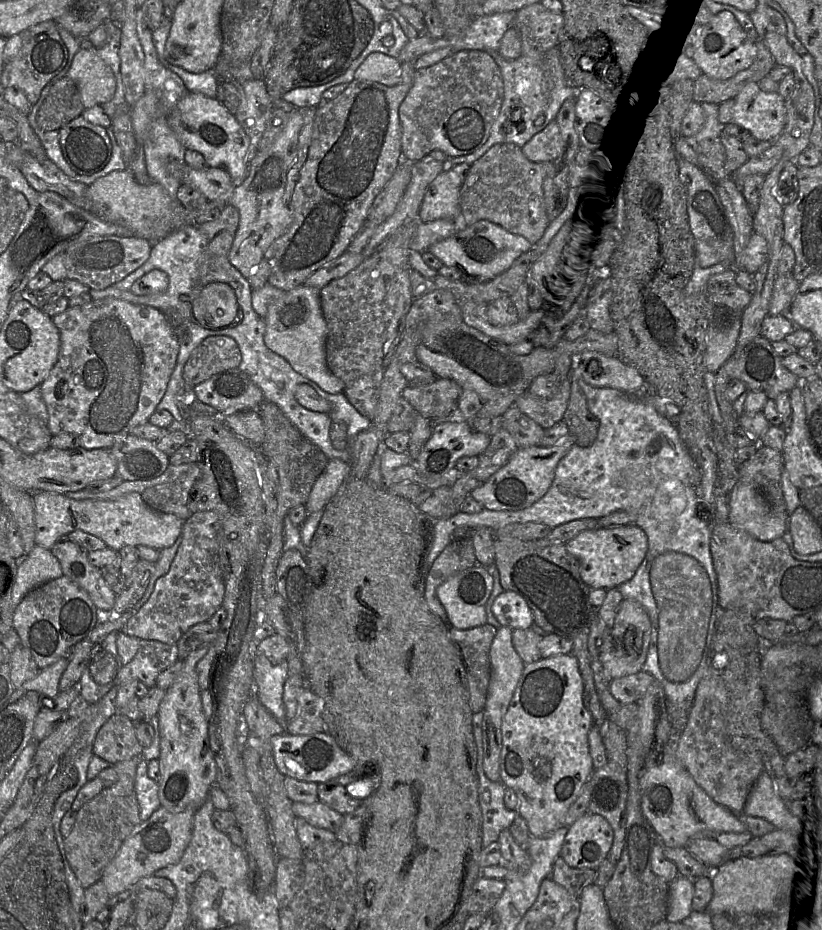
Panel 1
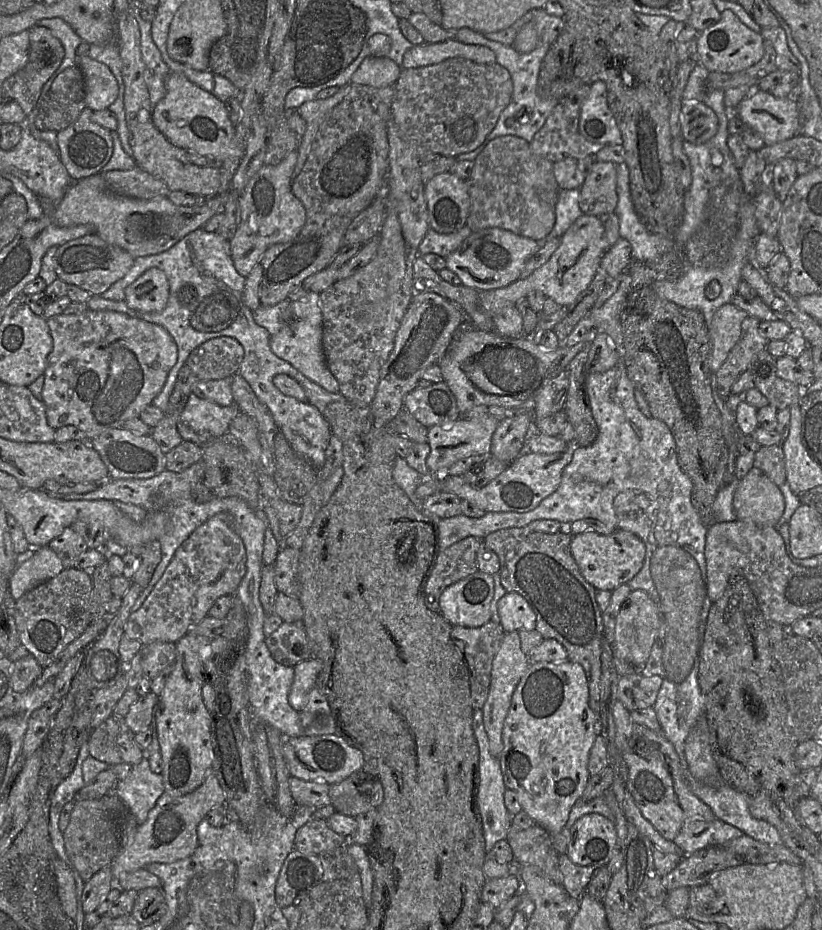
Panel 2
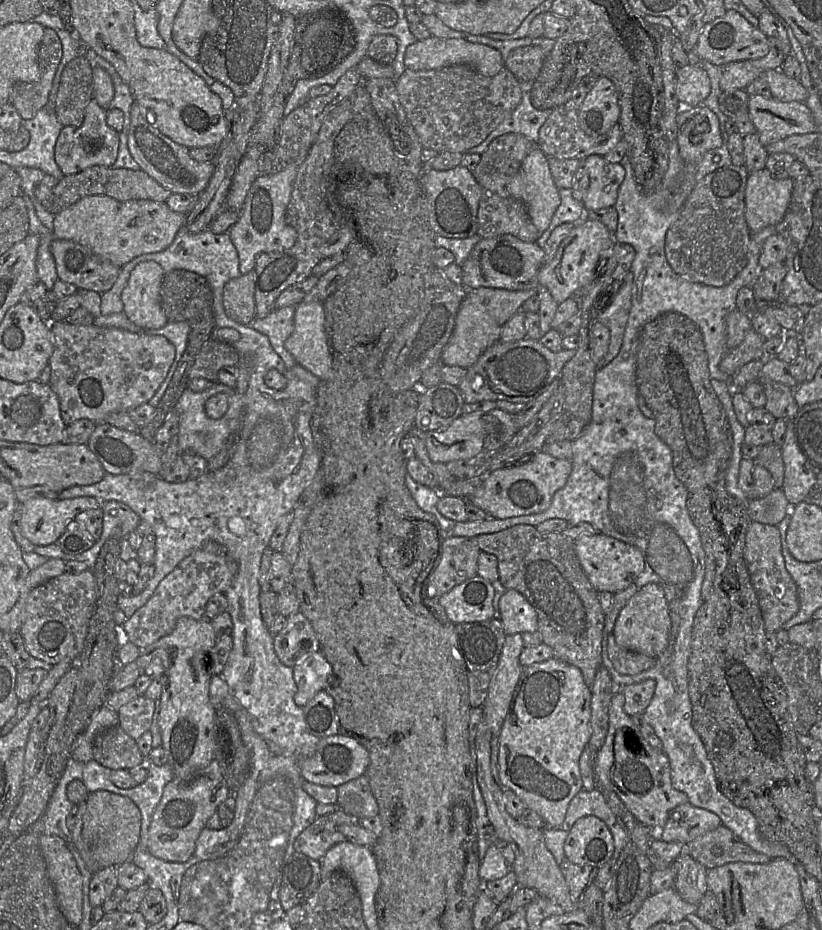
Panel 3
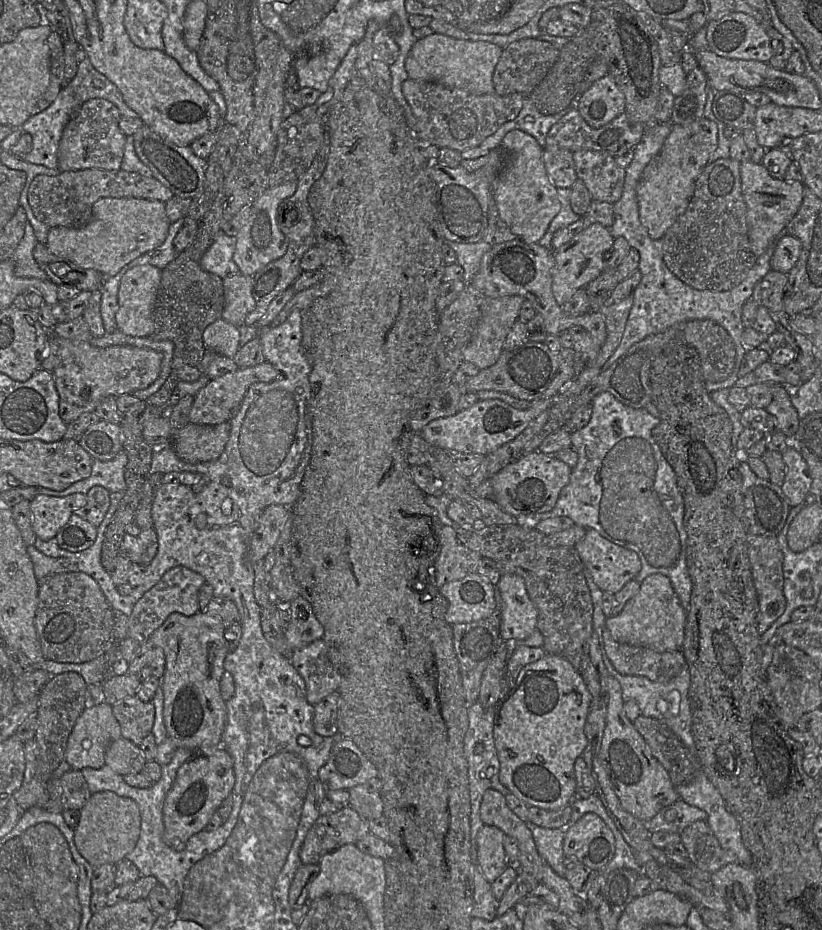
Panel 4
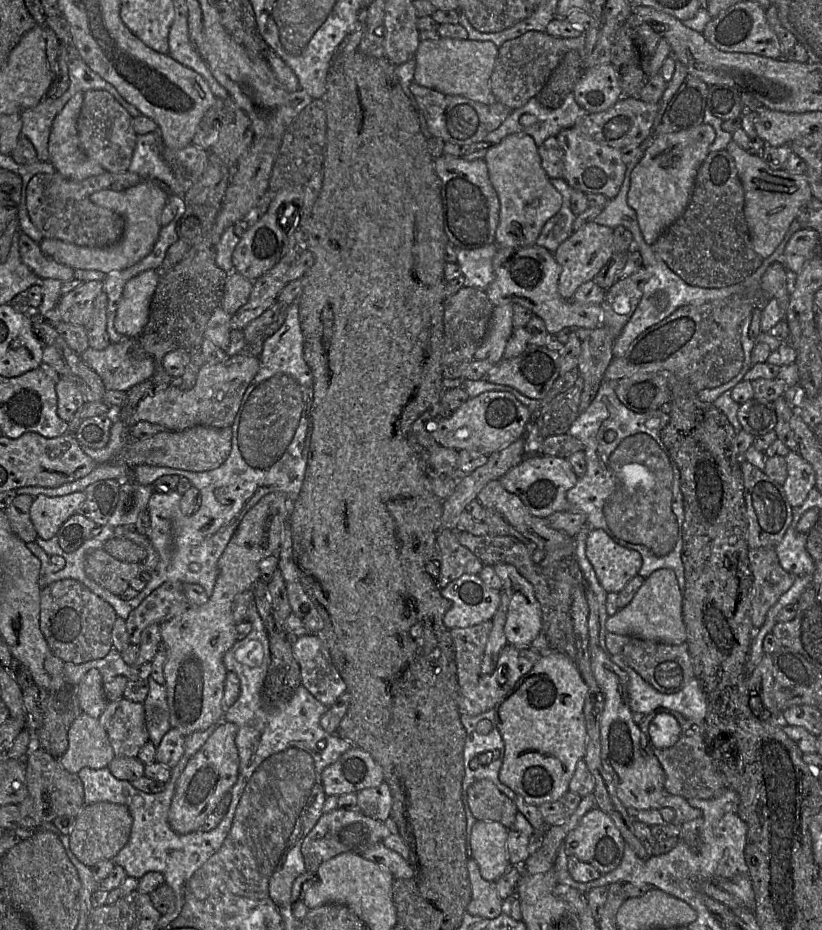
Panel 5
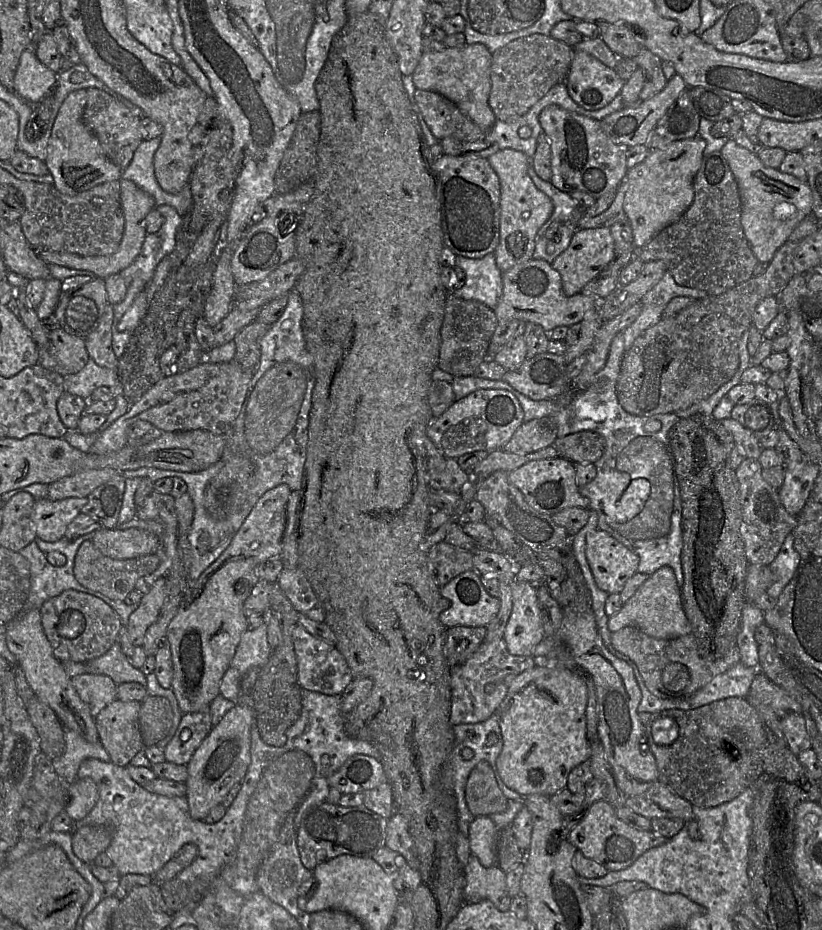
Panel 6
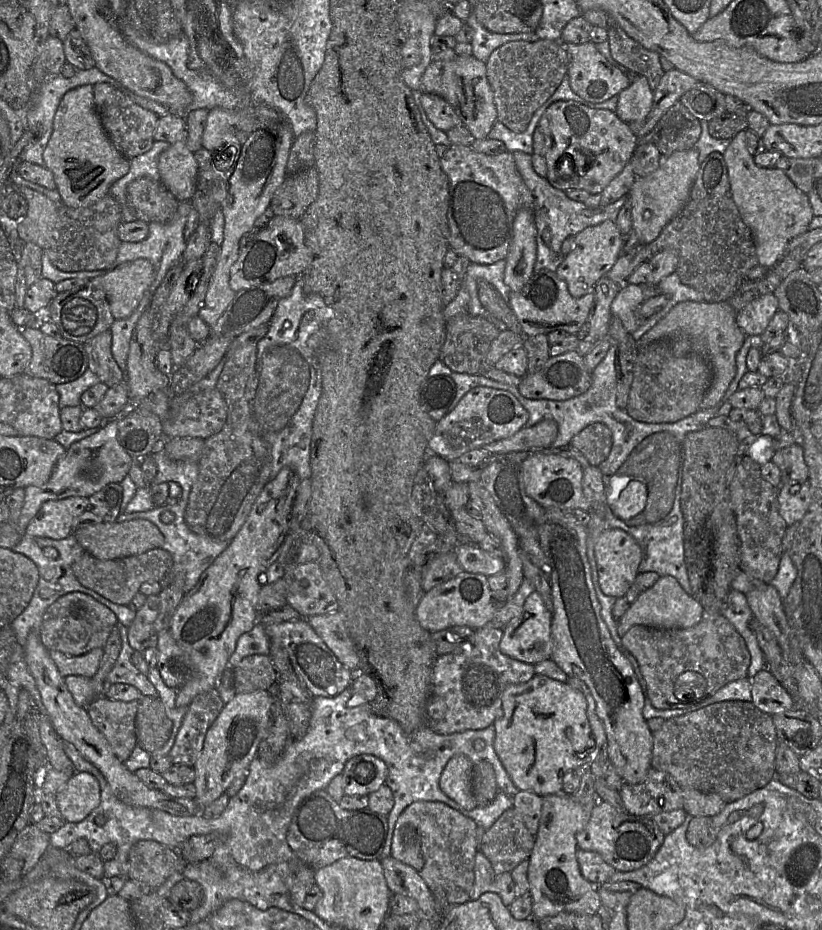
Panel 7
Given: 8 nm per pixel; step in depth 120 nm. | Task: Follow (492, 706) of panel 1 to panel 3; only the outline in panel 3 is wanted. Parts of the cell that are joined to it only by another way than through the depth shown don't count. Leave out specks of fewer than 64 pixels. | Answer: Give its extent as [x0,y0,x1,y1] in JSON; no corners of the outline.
[483,634,524,738]

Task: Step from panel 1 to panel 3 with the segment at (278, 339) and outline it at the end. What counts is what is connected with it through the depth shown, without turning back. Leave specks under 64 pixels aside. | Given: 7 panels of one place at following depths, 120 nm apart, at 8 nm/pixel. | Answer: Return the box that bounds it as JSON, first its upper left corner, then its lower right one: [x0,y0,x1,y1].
[285,301,333,381]

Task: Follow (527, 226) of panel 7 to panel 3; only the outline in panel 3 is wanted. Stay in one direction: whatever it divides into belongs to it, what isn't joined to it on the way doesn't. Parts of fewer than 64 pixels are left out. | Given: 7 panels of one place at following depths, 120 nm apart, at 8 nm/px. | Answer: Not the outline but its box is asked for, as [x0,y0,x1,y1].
[508,145,561,233]

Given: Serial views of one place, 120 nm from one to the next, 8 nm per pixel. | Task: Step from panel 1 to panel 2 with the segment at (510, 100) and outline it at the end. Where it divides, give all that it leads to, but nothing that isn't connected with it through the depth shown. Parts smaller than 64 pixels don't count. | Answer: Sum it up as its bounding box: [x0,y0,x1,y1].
[454,28,561,161]

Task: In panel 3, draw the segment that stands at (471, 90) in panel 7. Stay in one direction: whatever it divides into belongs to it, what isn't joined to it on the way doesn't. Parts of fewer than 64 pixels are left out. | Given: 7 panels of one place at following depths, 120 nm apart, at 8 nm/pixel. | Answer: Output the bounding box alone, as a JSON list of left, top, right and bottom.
[404,36,504,77]

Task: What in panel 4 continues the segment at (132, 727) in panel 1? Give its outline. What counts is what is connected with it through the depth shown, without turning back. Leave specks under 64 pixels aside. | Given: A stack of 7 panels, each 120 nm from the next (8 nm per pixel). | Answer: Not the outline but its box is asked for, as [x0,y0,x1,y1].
[105,737,145,776]

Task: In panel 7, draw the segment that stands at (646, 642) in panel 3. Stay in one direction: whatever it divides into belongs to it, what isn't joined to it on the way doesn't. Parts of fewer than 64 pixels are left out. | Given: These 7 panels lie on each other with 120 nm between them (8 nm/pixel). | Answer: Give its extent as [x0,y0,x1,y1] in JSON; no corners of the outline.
[617,575,703,637]

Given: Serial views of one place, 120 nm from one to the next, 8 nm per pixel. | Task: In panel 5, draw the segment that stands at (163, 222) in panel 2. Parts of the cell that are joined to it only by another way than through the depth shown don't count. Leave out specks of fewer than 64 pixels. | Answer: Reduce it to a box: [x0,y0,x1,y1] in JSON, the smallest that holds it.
[39,181,169,275]

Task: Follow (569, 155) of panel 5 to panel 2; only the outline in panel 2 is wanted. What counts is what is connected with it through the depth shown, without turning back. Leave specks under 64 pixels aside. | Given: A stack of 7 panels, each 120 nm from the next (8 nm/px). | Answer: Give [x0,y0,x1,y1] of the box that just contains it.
[579,160,618,217]

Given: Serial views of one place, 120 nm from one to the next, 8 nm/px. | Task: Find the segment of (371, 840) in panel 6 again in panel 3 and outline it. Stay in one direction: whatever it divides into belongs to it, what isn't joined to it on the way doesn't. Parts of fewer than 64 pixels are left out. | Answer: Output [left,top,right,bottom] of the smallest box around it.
[294,808,356,861]

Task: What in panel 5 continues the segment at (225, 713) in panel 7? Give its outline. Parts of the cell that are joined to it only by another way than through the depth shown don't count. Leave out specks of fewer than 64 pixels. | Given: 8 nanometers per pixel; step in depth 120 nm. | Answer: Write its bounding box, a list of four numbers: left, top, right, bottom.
[169,721,239,834]

